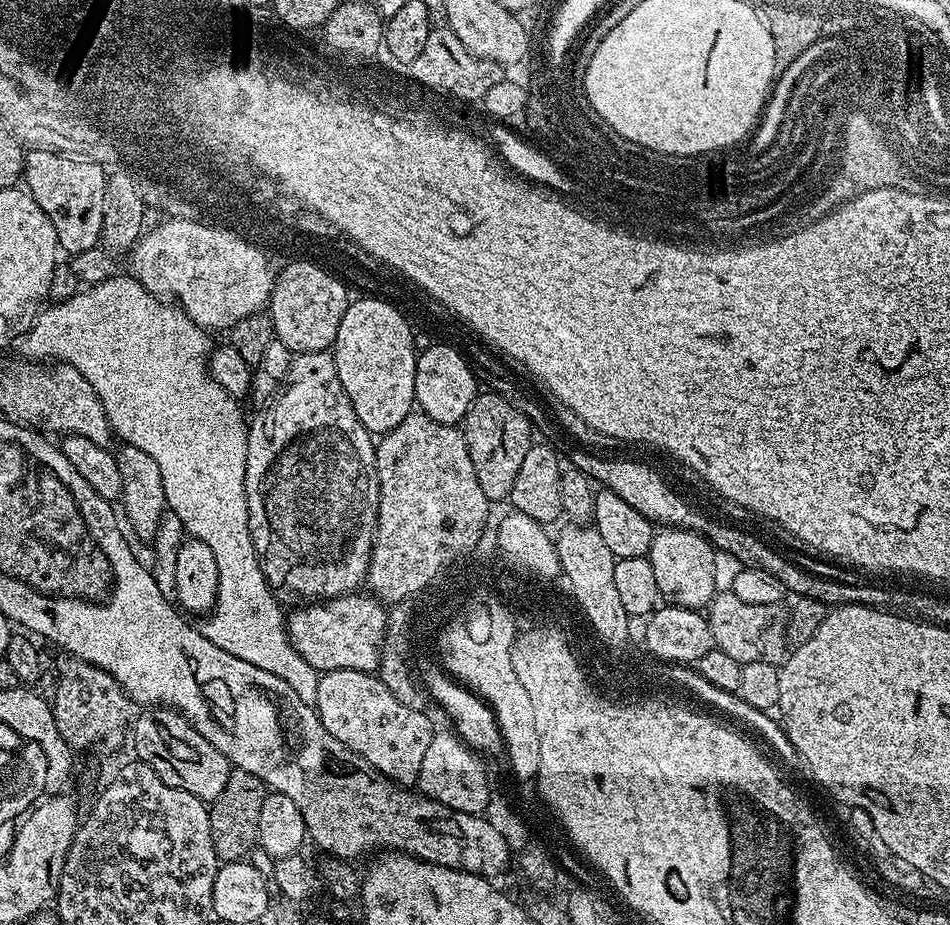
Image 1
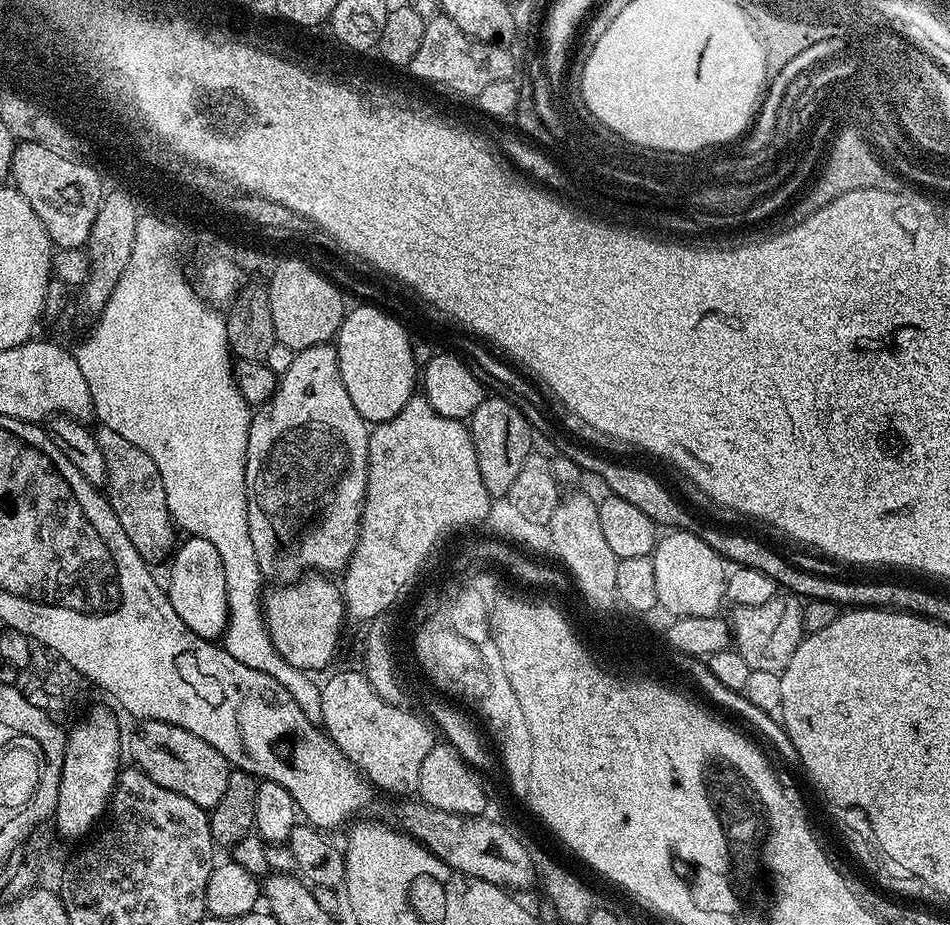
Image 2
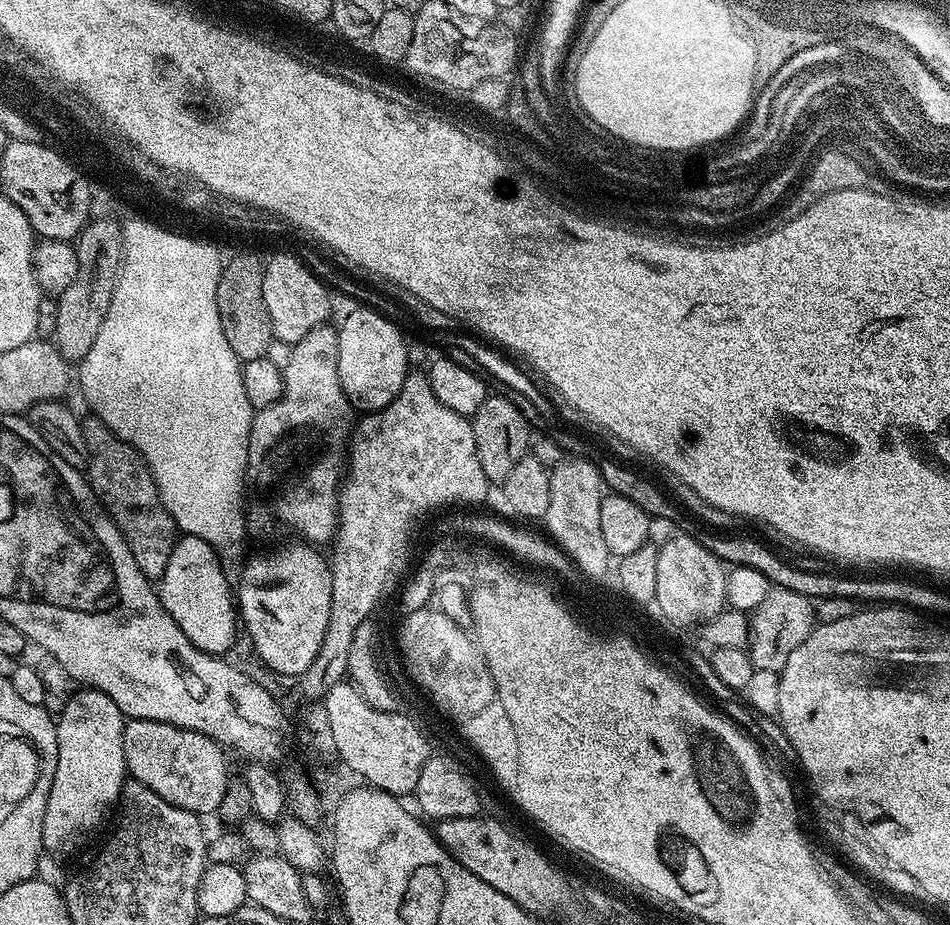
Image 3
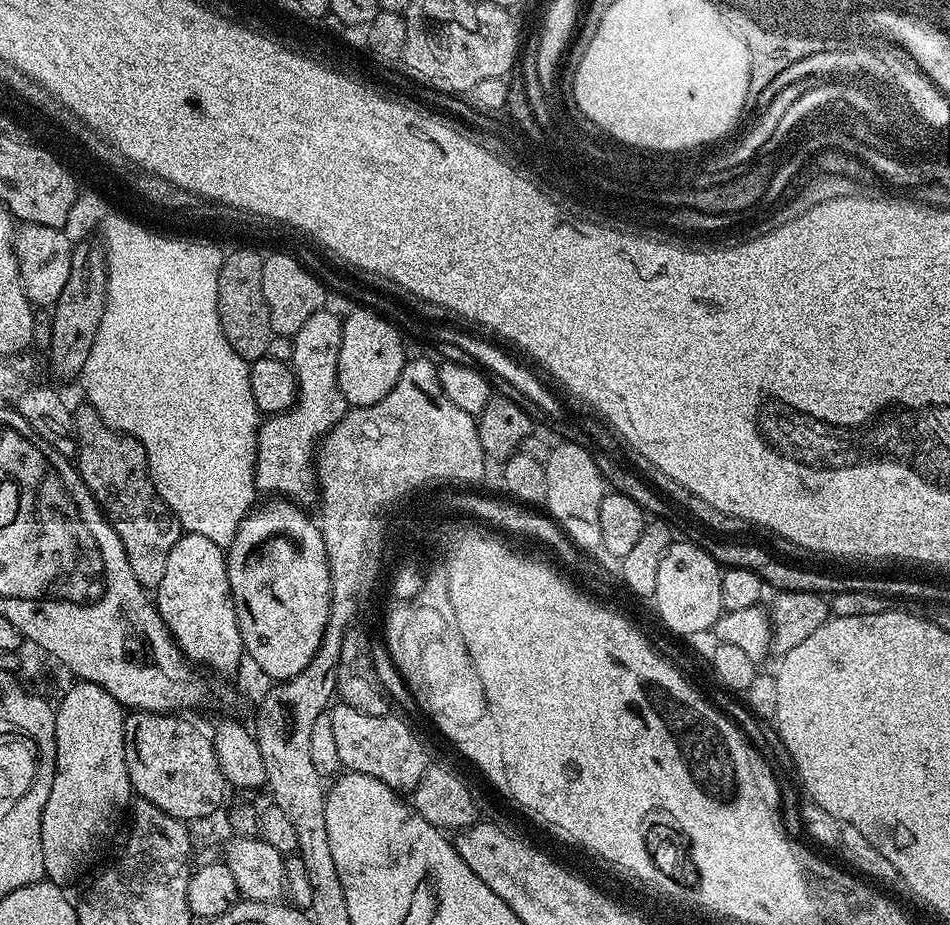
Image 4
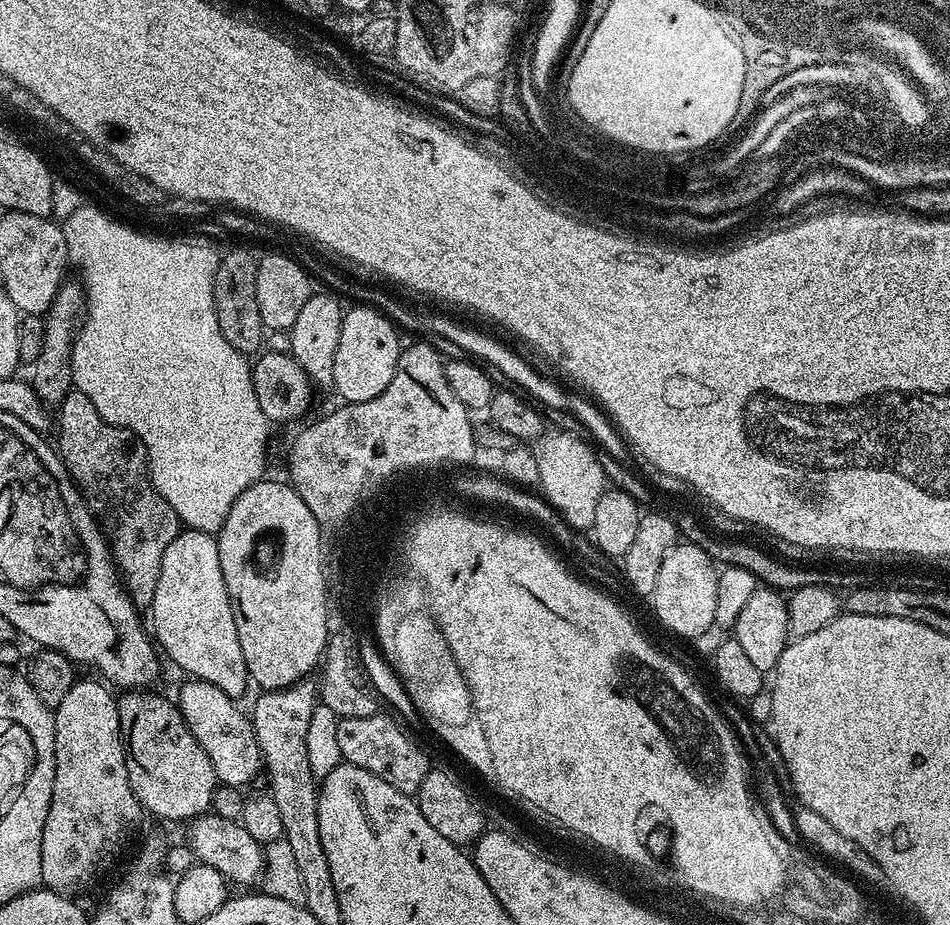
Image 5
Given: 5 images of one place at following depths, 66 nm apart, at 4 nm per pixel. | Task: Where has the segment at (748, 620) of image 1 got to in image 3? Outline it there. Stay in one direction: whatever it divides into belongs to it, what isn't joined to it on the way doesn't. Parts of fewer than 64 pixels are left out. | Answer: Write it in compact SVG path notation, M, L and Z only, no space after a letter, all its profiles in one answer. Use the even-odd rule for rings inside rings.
M773 586L766 594L766 598L762 598L762 602L750 614L746 651L752 660L752 667L780 673L786 666L786 658L790 658L790 654L794 654L794 650L802 646L802 642L806 642L806 638L817 623L816 610L809 597L794 594L794 590Z

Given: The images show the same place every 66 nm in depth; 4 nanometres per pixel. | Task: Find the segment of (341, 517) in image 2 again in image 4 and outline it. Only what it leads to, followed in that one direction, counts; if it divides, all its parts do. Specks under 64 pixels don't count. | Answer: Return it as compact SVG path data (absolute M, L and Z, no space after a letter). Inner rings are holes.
M329 310L315 312L297 330L296 335L291 337L293 344L293 356L290 367L296 374L298 391L296 402L291 409L279 414L272 414L261 423L259 432L256 433L256 491L272 498L283 498L292 501L297 506L315 505L318 500L318 485L316 482L316 470L314 467L314 453L318 447L318 442L323 440L334 425L348 411L350 405L345 400L338 378L338 358L340 357L340 347L342 346L342 334L344 326L341 317L335 316Z

